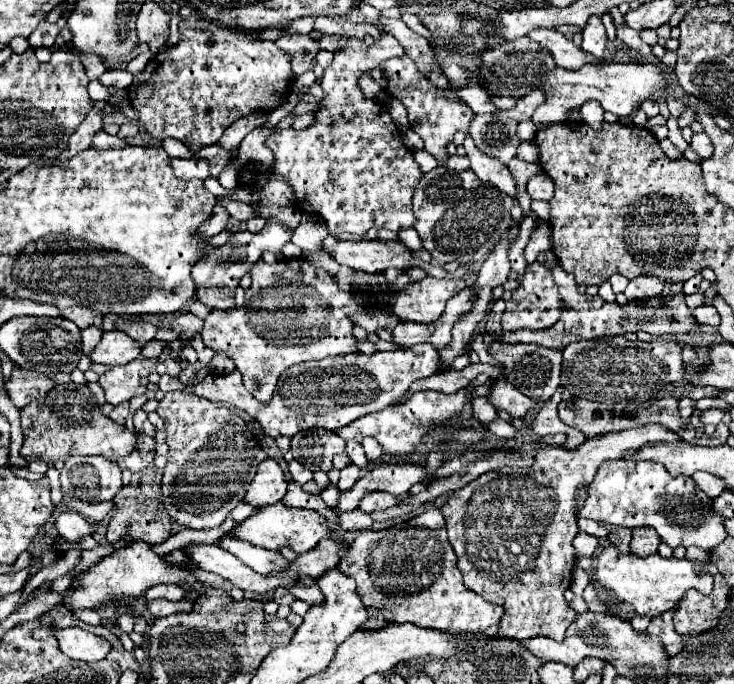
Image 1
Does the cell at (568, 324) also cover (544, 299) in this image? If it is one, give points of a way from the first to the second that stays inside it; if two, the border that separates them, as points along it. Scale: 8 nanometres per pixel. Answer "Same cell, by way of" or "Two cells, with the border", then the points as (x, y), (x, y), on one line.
Two cells, with the border (502, 331), (513, 332), (523, 329), (547, 330), (547, 327), (555, 326), (555, 323), (560, 319), (563, 304), (551, 270)

